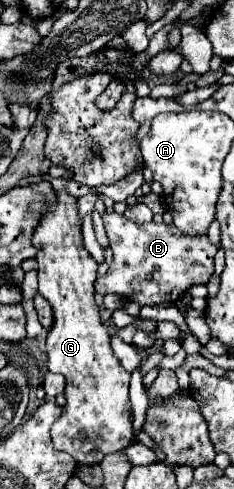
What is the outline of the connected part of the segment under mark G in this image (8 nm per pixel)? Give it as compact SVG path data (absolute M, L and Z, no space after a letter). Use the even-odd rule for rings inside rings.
M66 191L58 193L56 205L40 219L34 231L34 247L38 249L38 293L48 299L54 309L54 323L48 331L48 369L62 373L68 379L64 415L52 427L52 443L56 449L70 453L78 463L94 465L100 455L116 453L130 445L130 373L124 371L110 349L110 333L100 321L98 307L94 303L96 261L82 245L80 217L76 211L76 199ZM78 431L86 431L86 439L80 447L74 447ZM92 449L98 453L92 455Z

